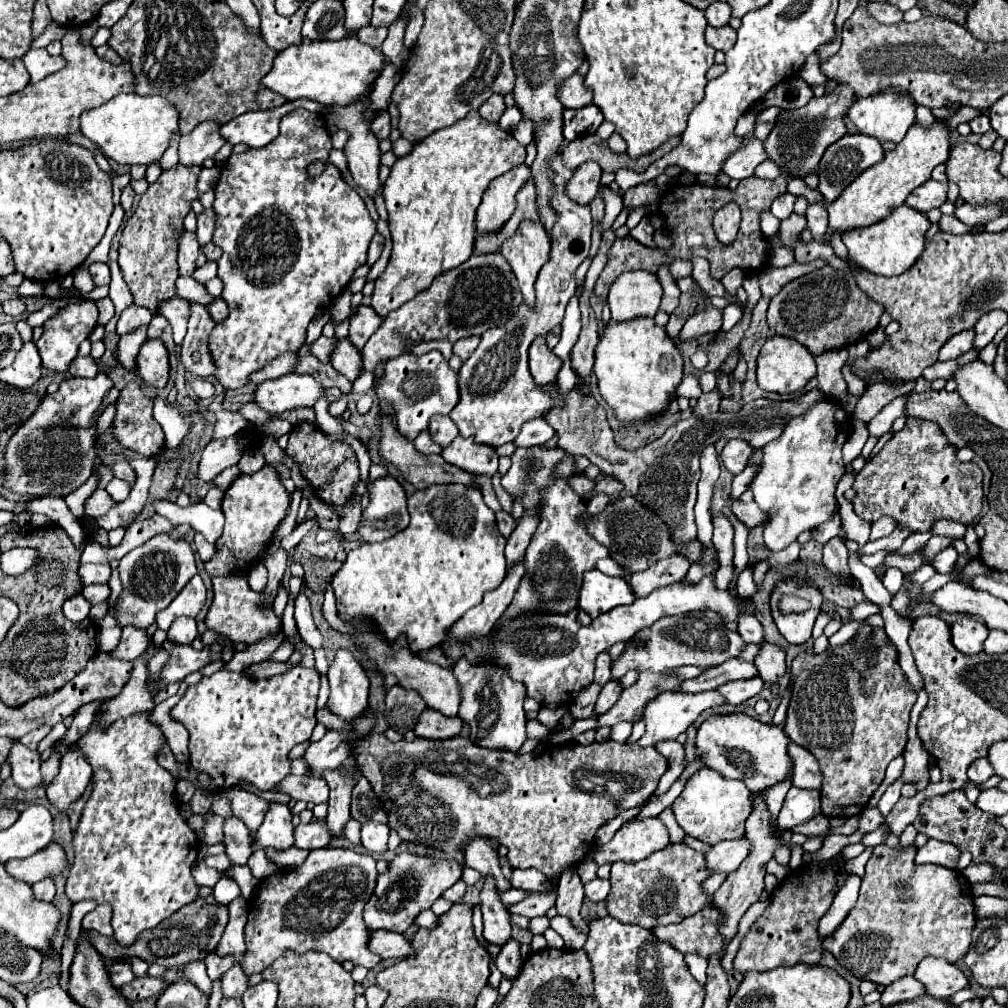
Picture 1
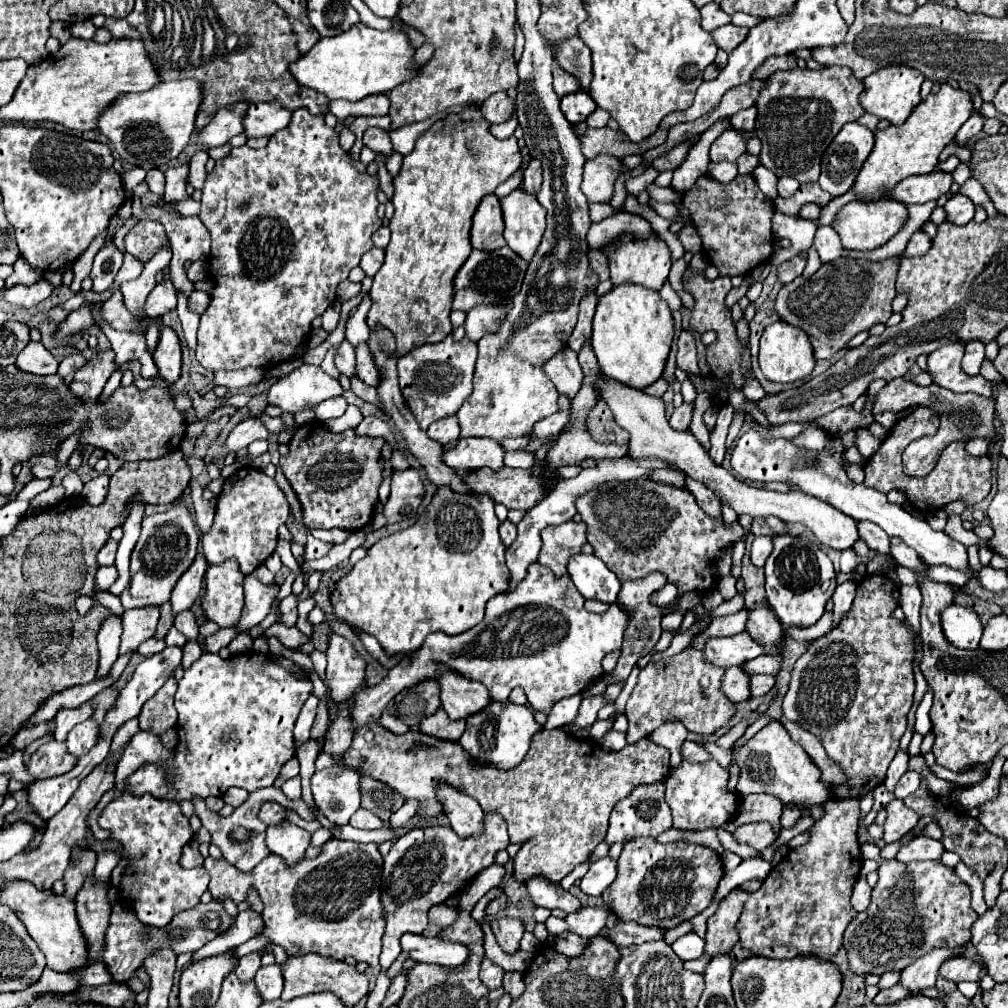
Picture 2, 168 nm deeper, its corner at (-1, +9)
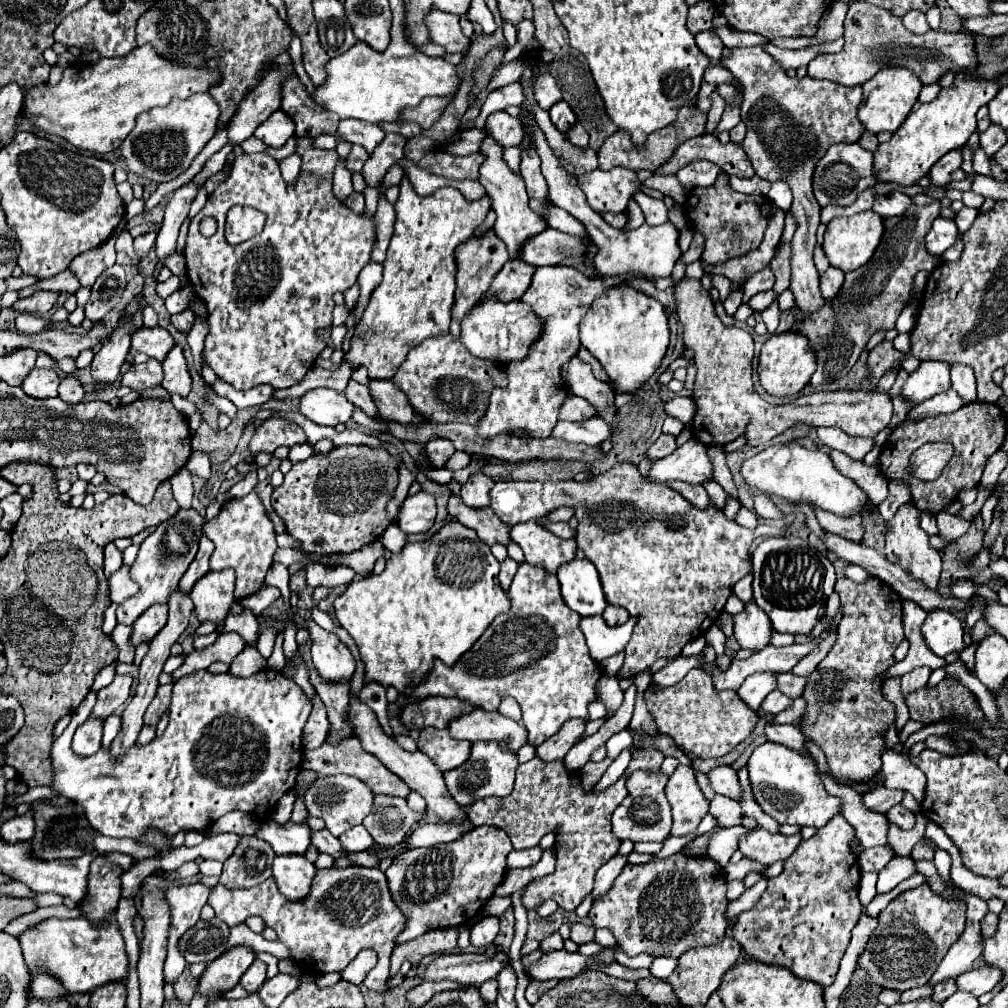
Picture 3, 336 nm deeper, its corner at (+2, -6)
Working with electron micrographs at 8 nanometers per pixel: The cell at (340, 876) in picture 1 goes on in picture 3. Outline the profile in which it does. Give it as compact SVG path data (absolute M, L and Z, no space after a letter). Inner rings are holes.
M363 866L317 870L311 886L311 894L301 902L289 902L277 890L273 878L253 888L229 890L221 884L211 888L207 904L215 910L227 926L239 924L249 916L261 916L269 928L273 928L281 942L291 952L291 960L307 974L343 972L343 968L365 948L377 952L379 960L375 968L365 976L365 986L375 992L385 992L389 978L389 958L395 948L395 940L405 928L405 914L393 904L387 878L381 870Z

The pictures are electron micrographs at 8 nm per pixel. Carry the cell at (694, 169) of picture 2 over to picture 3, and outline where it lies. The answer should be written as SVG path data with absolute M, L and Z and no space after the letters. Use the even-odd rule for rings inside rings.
M727 104L725 106L725 112L723 112L723 118L721 118L721 122L719 122L717 130L715 130L715 136L719 132L723 132L723 130L731 130L739 120L741 120L739 118L739 106L737 104Z

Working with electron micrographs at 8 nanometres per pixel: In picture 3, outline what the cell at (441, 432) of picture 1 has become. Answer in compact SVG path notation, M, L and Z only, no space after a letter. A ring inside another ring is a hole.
M445 438L429 440L429 442L425 444L425 448L427 448L429 464L431 464L433 468L443 468L443 466L447 464L447 460L449 460L449 458L453 456L453 452L455 452L453 444L451 444L449 440L445 440Z

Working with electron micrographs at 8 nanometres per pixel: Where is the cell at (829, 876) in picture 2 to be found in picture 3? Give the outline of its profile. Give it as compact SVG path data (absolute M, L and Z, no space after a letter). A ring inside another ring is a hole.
M835 816L827 826L817 830L813 838L801 842L797 852L793 852L789 860L785 860L783 872L779 876L767 880L767 888L757 904L751 910L741 912L739 922L733 928L733 938L741 944L747 956L765 964L789 968L797 978L811 980L821 986L833 984L839 970L839 960L843 958L845 948L851 940L851 930L855 928L863 912L863 906L857 898L861 870L853 850L849 848L853 836L853 826L843 816Z

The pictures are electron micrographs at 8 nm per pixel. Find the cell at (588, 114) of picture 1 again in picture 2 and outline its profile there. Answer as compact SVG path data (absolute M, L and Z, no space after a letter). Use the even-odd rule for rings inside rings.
M578 91L578 93L570 93L566 97L562 97L562 103L560 103L566 119L572 123L572 125L578 125L582 121L586 121L586 117L590 113L594 113L596 109L596 103L592 101L592 97L586 93L586 91Z

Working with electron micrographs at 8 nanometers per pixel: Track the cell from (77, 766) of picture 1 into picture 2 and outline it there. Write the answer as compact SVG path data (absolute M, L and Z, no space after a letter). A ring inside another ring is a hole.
M86 719L84 723L76 725L66 739L68 753L72 753L76 759L80 759L84 753L88 753L96 745L96 723L92 719Z

